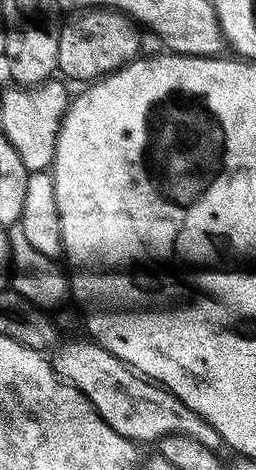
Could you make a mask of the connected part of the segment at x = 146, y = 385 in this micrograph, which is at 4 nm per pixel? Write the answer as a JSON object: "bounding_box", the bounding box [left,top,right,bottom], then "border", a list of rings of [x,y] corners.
{"bounding_box":[52,339,223,452],"border":[[[89,339],[64,344],[52,356],[55,372],[64,374],[66,383],[77,385],[88,398],[89,404],[100,414],[100,418],[104,418],[104,422],[108,422],[116,434],[139,445],[153,445],[168,434],[184,434],[188,438],[196,438],[196,442],[208,446],[208,450],[213,452],[223,447],[218,431],[199,412],[193,412],[175,392],[169,392],[161,384],[139,376],[129,364],[116,358],[116,354],[104,350]]]}

